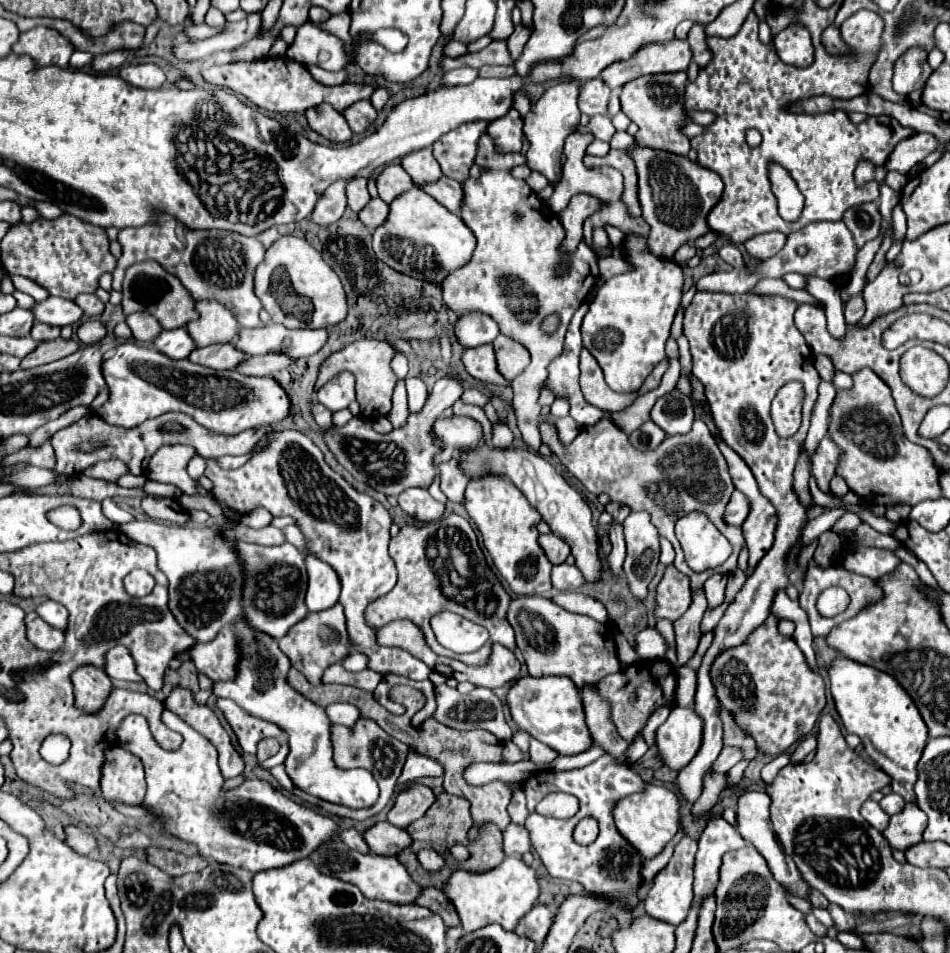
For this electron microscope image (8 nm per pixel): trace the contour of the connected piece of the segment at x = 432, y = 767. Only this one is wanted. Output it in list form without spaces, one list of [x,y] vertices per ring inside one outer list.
[[[410,751],[408,761],[402,769],[402,775],[400,775],[398,783],[404,785],[404,783],[412,783],[420,777],[442,777],[442,775],[444,775],[444,771],[442,771],[440,763],[436,763],[430,757],[422,757],[416,751]]]

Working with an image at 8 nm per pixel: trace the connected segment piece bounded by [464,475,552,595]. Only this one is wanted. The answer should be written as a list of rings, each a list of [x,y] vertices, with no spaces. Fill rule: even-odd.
[[[490,475],[470,481],[464,505],[470,519],[482,533],[484,547],[488,549],[496,569],[508,581],[510,589],[516,595],[542,595],[552,589],[550,583],[552,563],[548,563],[544,551],[540,551],[540,545],[536,545],[538,539],[536,523],[540,521],[540,515],[532,511],[526,497],[512,483],[508,483],[508,479]]]

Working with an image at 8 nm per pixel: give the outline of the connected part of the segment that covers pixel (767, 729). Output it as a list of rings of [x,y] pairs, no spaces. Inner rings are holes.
[[[768,615],[768,619],[760,627],[756,627],[742,645],[722,651],[710,667],[710,679],[714,683],[720,705],[732,713],[736,725],[744,733],[754,737],[758,749],[764,755],[772,755],[772,757],[788,751],[796,741],[806,737],[812,731],[814,723],[818,721],[826,705],[822,677],[810,671],[796,641],[792,637],[784,637],[778,631],[778,621],[780,619],[776,615]]]

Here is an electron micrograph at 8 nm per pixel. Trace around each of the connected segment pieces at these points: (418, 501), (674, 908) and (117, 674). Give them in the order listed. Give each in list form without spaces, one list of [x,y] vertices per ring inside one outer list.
[[[408,489],[398,495],[398,505],[404,513],[418,521],[436,521],[444,513],[444,505],[430,497],[428,489]]]
[[[684,837],[676,845],[670,863],[664,867],[664,871],[660,871],[660,875],[656,875],[652,889],[648,891],[648,895],[644,899],[644,909],[646,909],[646,913],[650,917],[660,919],[664,923],[670,923],[674,927],[678,927],[682,921],[686,921],[686,917],[688,917],[688,913],[692,909],[692,899],[694,899],[694,891],[692,891],[694,855],[696,855],[696,839]]]
[[[114,647],[114,651],[106,655],[106,673],[112,679],[138,681],[138,673],[134,671],[134,661],[126,647]]]

